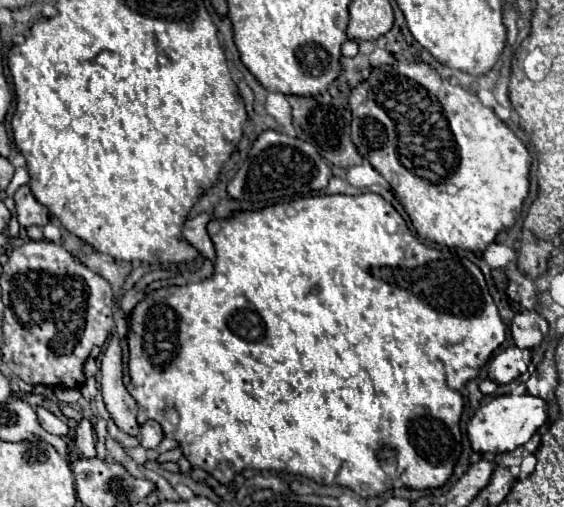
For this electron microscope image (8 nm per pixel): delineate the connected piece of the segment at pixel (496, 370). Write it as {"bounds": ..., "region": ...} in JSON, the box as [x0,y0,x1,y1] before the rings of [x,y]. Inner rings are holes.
{"bounds":[488,346,532,384],"region":[[[508,346],[488,366],[488,380],[496,384],[510,384],[520,374],[526,372],[532,354],[530,350],[520,350],[516,346]]]}

